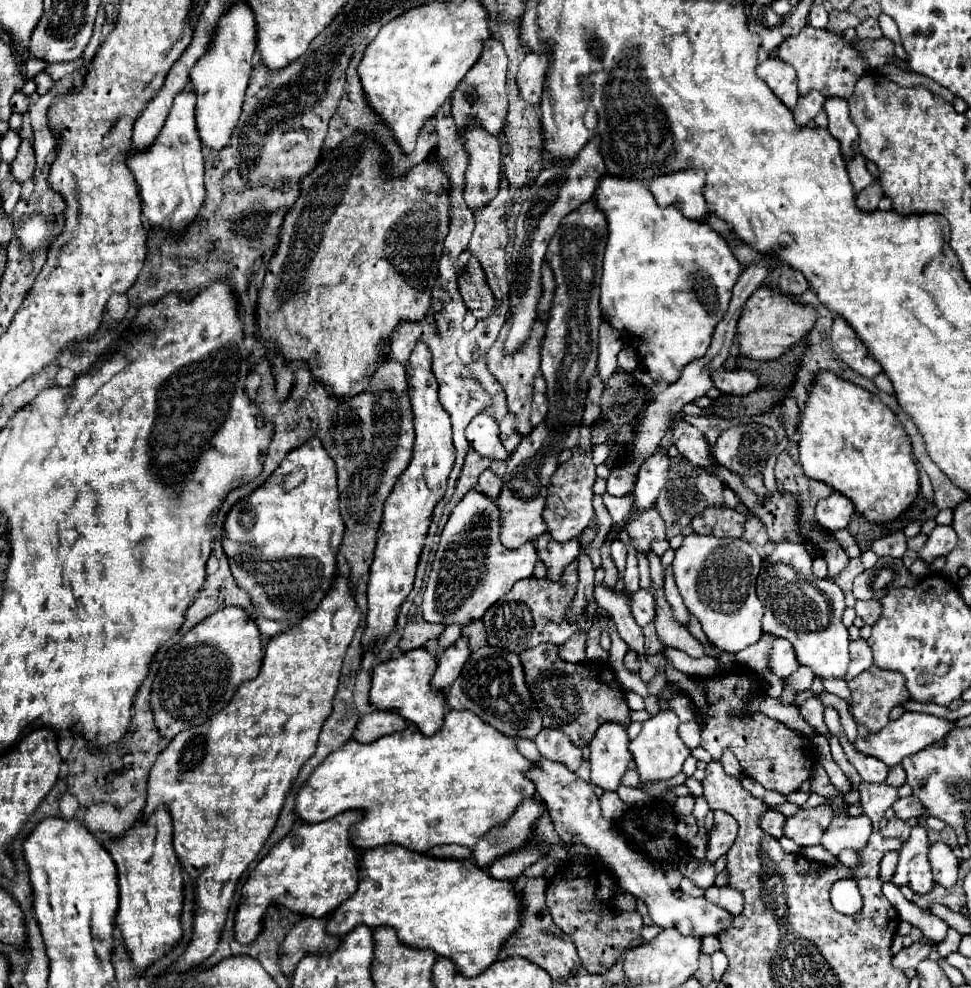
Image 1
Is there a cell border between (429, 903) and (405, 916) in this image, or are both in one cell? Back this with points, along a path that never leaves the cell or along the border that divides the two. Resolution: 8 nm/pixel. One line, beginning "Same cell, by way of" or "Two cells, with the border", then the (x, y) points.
Same cell, by way of (419, 908)

